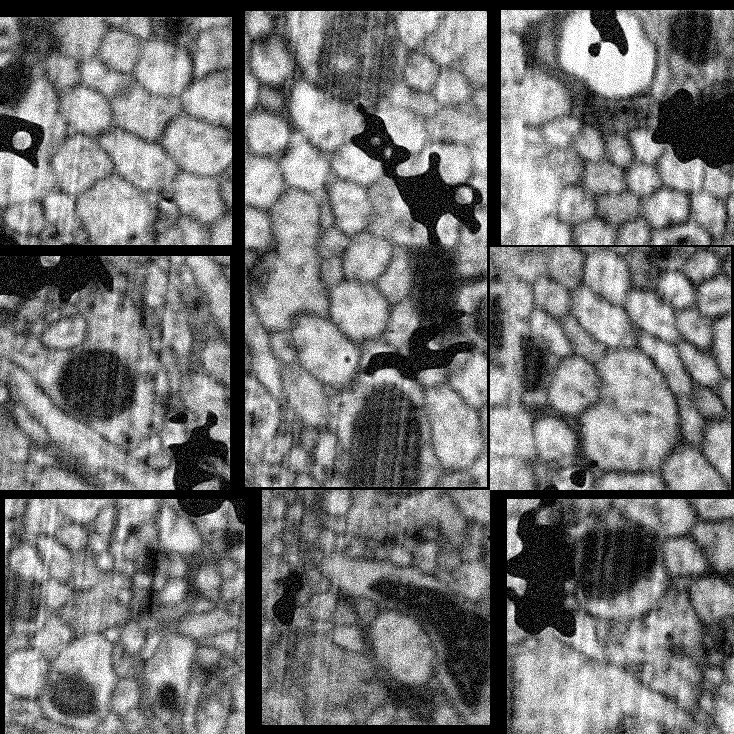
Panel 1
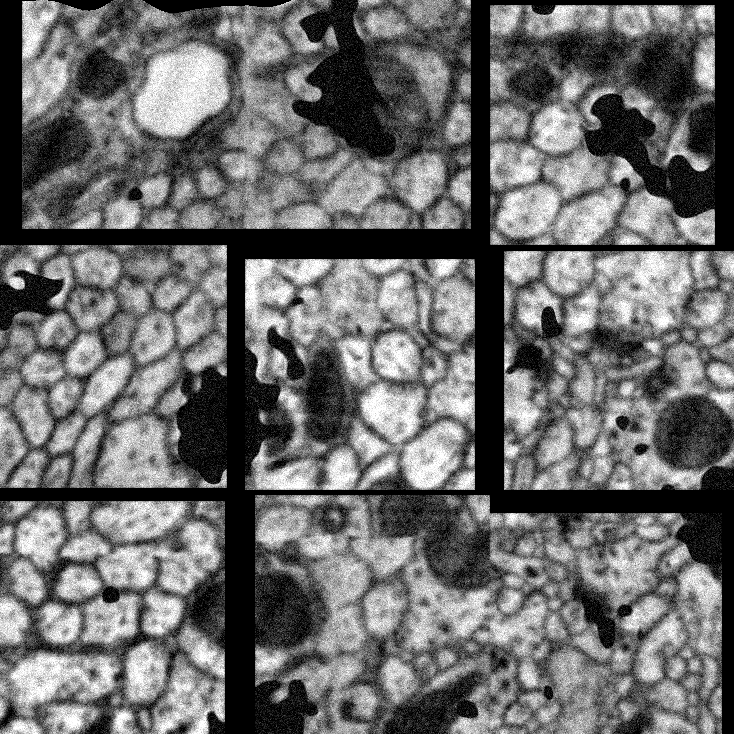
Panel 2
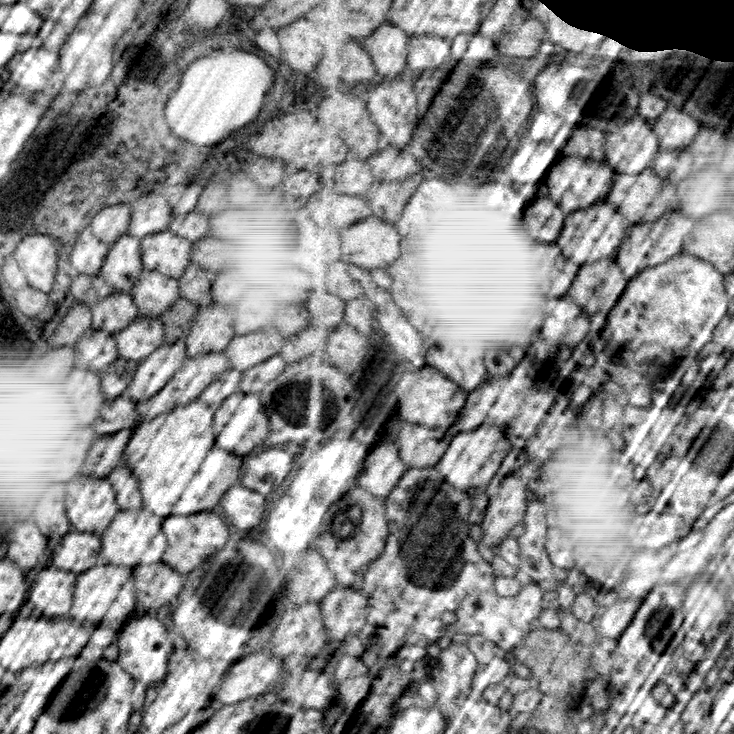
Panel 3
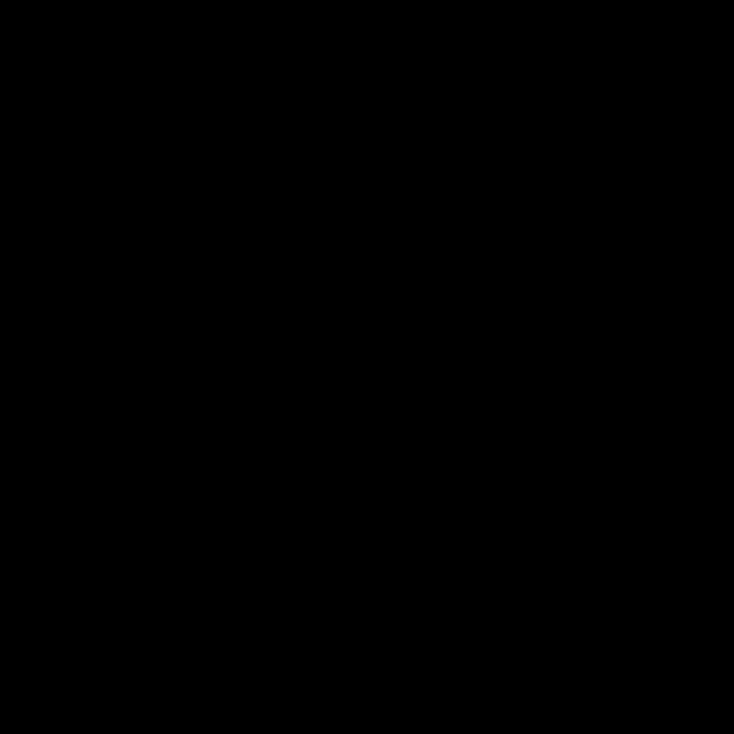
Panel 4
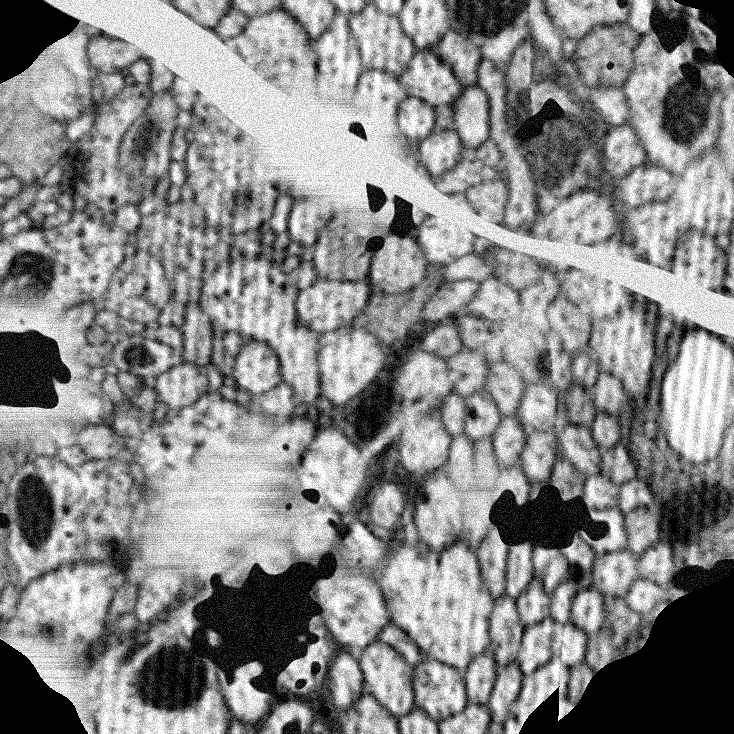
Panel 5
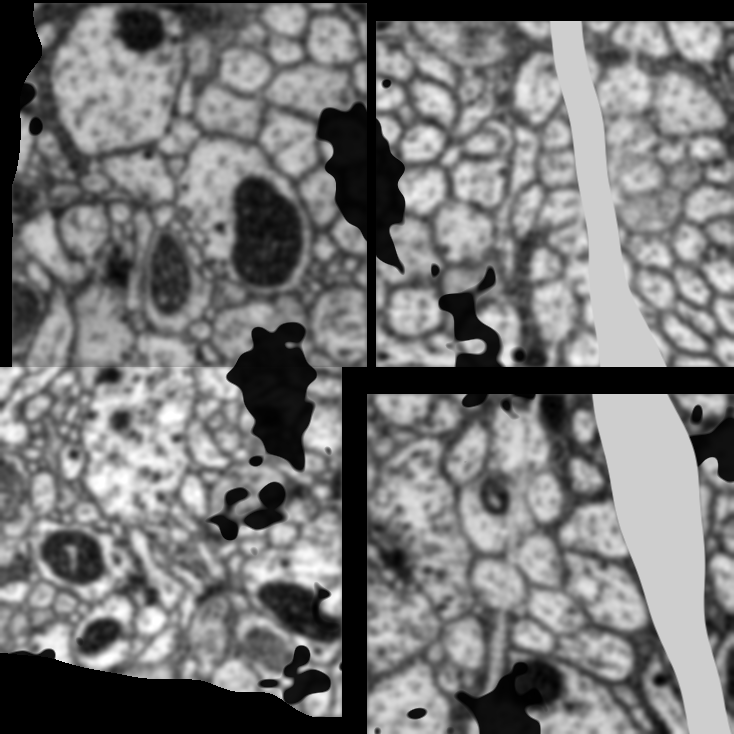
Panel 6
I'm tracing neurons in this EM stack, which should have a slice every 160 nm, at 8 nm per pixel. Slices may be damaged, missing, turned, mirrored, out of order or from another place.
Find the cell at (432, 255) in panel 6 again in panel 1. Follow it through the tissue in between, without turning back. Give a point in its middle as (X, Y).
(293, 218)

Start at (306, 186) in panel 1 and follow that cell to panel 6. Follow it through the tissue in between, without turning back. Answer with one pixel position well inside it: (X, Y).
(419, 189)

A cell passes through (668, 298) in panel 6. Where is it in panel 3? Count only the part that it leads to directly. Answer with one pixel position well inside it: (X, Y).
(290, 318)

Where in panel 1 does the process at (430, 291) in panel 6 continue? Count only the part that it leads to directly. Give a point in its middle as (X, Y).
(365, 257)

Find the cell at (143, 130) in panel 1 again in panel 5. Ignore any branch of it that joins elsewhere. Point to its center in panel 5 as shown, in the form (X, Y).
(380, 42)

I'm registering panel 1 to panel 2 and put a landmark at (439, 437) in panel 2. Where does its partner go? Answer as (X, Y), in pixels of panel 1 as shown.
(331, 348)

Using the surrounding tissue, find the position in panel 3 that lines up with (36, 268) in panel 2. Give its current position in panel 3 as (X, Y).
(108, 237)

